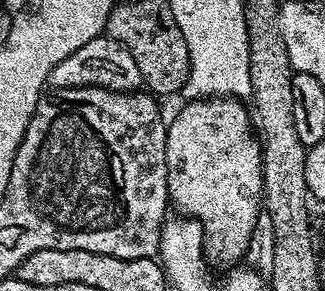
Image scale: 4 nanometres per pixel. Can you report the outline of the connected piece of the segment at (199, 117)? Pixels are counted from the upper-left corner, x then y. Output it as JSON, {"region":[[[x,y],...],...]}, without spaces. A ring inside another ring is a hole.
{"region":[[[229,97],[191,99],[169,120],[166,128],[166,164],[170,203],[178,206],[183,216],[195,219],[202,226],[204,255],[219,263],[222,269],[237,264],[250,247],[254,226],[263,210],[262,202],[262,149],[250,121],[245,102]]]}

